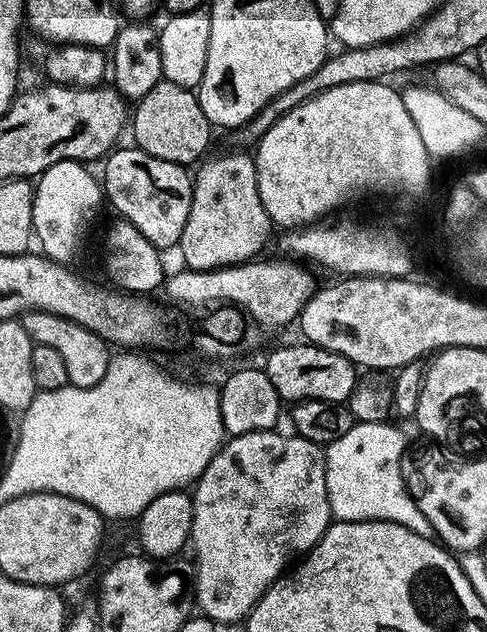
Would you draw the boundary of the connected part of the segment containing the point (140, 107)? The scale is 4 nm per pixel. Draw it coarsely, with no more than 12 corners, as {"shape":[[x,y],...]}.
{"shape":[[166,80],[134,103],[138,149],[184,168],[213,133],[198,93]]}

